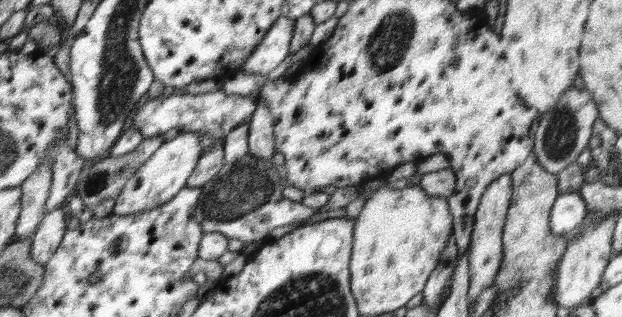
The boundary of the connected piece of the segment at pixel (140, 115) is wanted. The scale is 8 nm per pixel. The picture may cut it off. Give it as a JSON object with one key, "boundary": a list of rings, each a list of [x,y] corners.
{"boundary":[[[221,89],[215,93],[200,93],[200,95],[187,94],[185,91],[175,91],[167,99],[158,97],[148,99],[140,106],[132,119],[132,125],[139,127],[147,138],[162,136],[173,127],[181,128],[185,132],[200,132],[208,134],[212,140],[218,138],[224,142],[236,127],[243,123],[250,123],[256,110],[256,99],[250,96],[227,95]]]}

